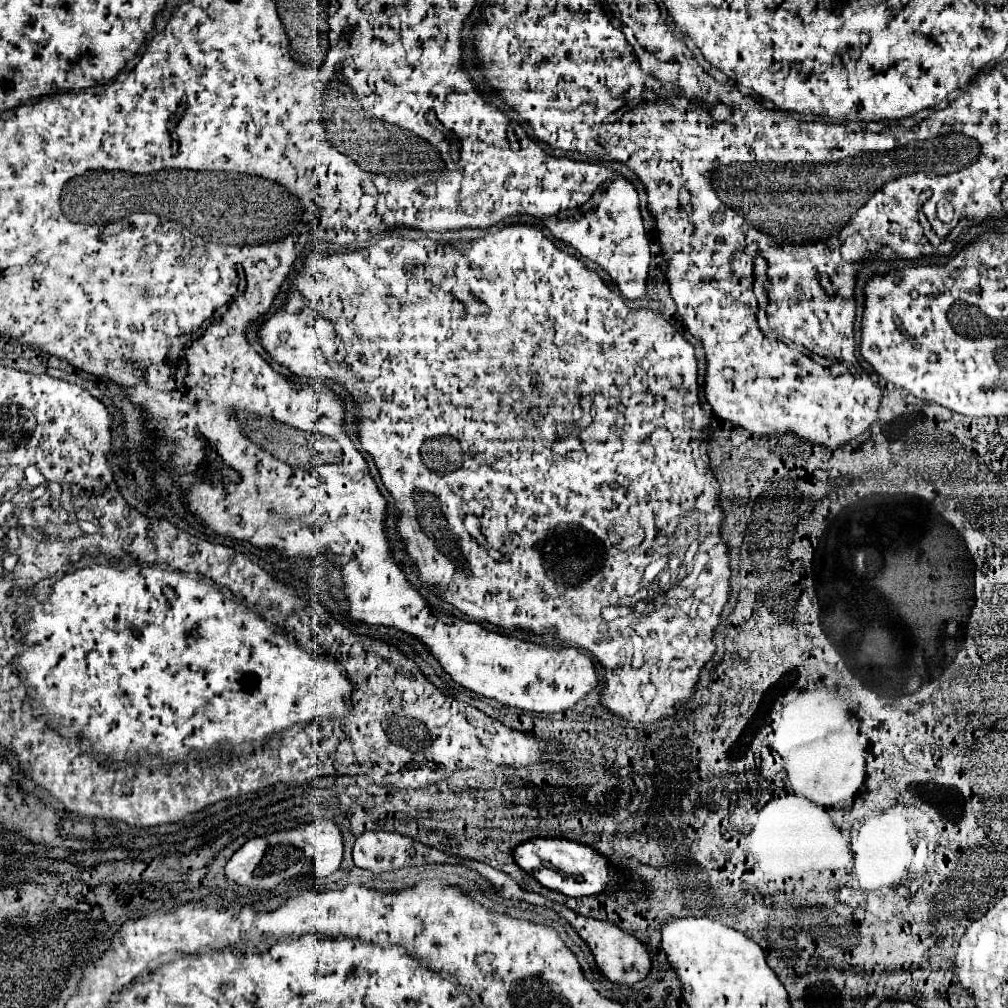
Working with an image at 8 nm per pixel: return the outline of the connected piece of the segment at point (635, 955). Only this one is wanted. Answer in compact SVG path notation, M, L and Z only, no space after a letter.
M569 911L569 919L567 919L575 931L579 933L579 937L589 945L593 957L595 957L595 963L597 963L597 969L599 973L611 981L611 983L617 983L617 985L635 985L637 981L645 979L649 969L651 969L651 959L649 959L649 953L647 953L647 947L643 943L639 943L633 935L627 935L625 931L621 931L617 925L613 923L605 923L605 921L599 921L599 919L591 919L591 917L581 917L573 911Z

